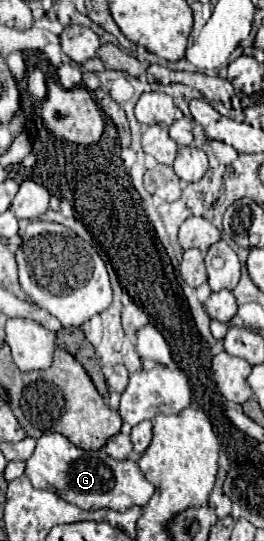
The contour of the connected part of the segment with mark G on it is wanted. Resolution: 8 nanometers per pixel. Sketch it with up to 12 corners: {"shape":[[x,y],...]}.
{"shape":[[36,439],[24,475],[84,511],[142,507],[134,459]]}

